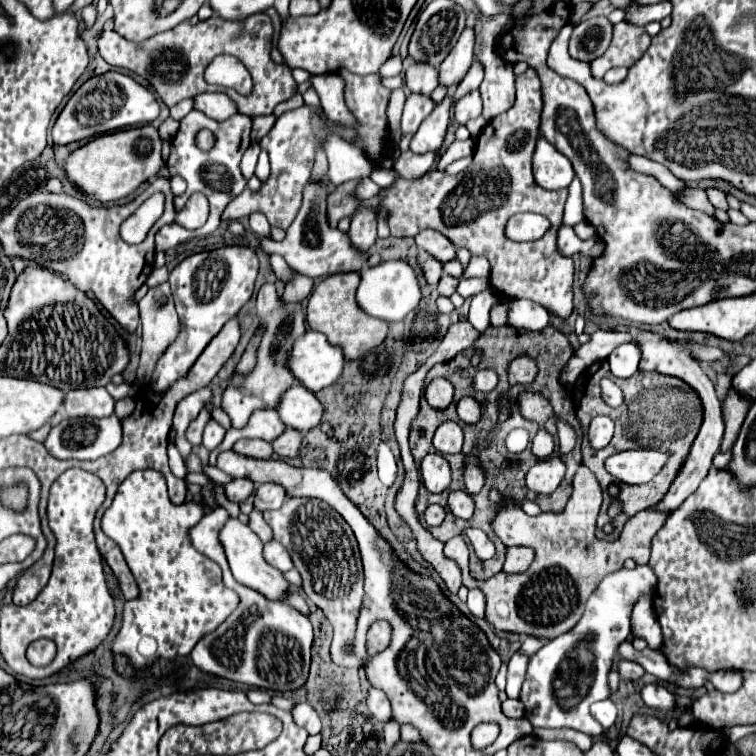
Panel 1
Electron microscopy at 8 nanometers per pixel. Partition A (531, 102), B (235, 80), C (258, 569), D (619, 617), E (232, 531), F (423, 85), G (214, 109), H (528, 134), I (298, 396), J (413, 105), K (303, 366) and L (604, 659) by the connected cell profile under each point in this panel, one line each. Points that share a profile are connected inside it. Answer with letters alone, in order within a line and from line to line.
A H
B
C E
D L
F
G
I
J
K

